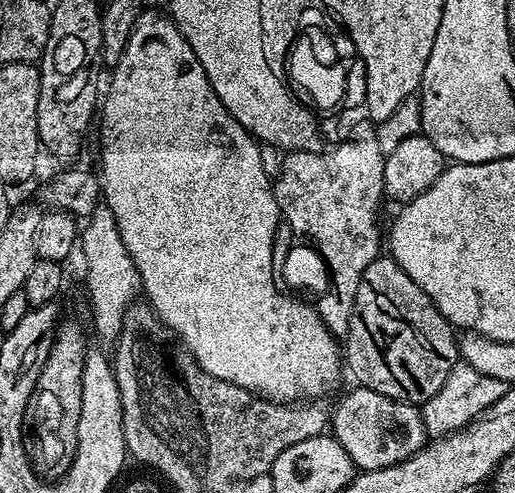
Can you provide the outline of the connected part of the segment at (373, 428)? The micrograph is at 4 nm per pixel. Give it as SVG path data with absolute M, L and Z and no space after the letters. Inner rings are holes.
M355 387L352 393L340 399L329 425L333 436L349 453L356 470L365 473L393 467L409 459L429 441L420 406L409 401L394 401L362 387Z

